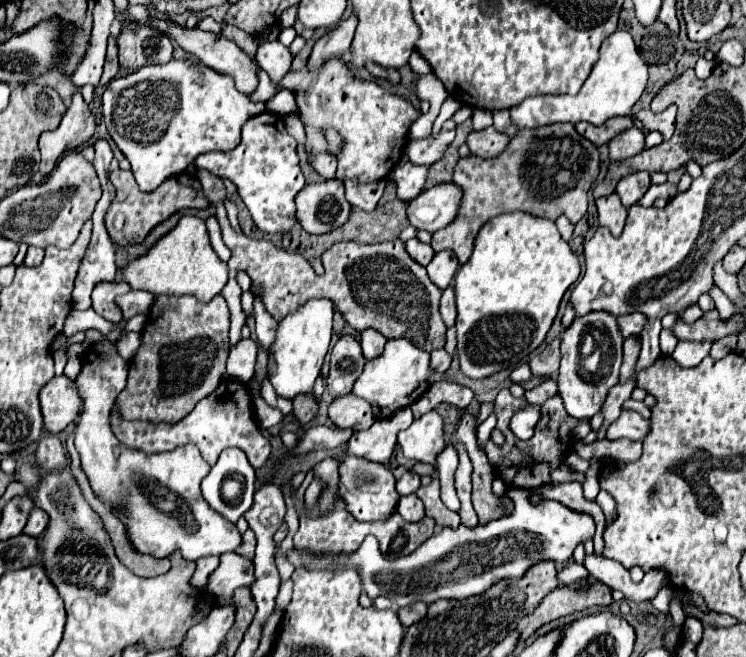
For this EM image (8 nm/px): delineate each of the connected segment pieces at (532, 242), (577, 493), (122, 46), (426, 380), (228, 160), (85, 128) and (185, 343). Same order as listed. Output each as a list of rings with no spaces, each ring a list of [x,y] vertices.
[[[511,212],[491,218],[477,234],[475,250],[455,274],[457,296],[457,356],[461,372],[473,380],[485,380],[505,368],[515,366],[531,354],[547,336],[559,302],[567,288],[579,278],[579,260],[561,238],[555,222],[533,216],[529,212]]]
[[[565,482],[563,486],[555,486],[555,490],[545,490],[543,492],[543,498],[547,500],[559,500],[561,504],[565,504],[567,508],[571,510],[577,510],[577,512],[587,512],[595,518],[597,522],[597,532],[595,532],[595,554],[603,554],[603,530],[605,530],[605,516],[599,508],[597,502],[591,502],[583,496],[583,486],[581,482]]]
[[[123,28],[119,36],[119,64],[125,70],[135,70],[147,64],[167,64],[171,60],[171,40],[155,28]]]
[[[397,338],[385,344],[383,354],[365,364],[363,374],[353,386],[353,394],[371,404],[377,420],[385,420],[391,418],[397,410],[411,406],[427,390],[429,384],[439,380],[443,380],[443,374],[435,374],[429,370],[429,354],[415,348],[415,344],[411,344],[409,340]]]
[[[273,112],[253,116],[243,126],[241,142],[231,152],[203,152],[195,158],[195,166],[237,184],[255,226],[261,232],[287,234],[297,224],[293,198],[305,186],[305,176],[299,168],[297,142],[287,134],[283,116]]]
[[[75,94],[61,124],[51,132],[43,132],[39,138],[41,176],[47,176],[67,150],[73,150],[79,144],[87,142],[93,136],[93,132],[95,132],[95,118],[87,108],[87,104],[83,102],[83,96]]]
[[[221,294],[209,304],[199,304],[193,296],[157,296],[147,314],[143,344],[129,362],[127,386],[115,406],[127,420],[179,422],[225,378],[227,348],[229,308]]]

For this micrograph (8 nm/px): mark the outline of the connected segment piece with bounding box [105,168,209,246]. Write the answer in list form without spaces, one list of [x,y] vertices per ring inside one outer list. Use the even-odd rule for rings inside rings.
[[[117,168],[109,174],[109,178],[111,178],[113,186],[117,188],[117,196],[105,214],[105,226],[107,226],[111,240],[119,246],[125,246],[129,242],[141,242],[155,224],[163,222],[165,218],[169,218],[173,212],[177,212],[181,208],[207,208],[209,206],[209,200],[205,198],[195,174],[185,172],[185,174],[171,176],[153,192],[141,192],[131,170]]]

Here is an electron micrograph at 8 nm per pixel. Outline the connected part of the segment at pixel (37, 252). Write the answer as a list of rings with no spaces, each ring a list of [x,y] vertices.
[[[29,246],[27,256],[25,256],[25,266],[39,266],[43,262],[43,248],[37,246]]]

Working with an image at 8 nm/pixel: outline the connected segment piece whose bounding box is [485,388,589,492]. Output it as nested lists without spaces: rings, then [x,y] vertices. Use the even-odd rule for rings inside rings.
[[[509,388],[501,390],[497,394],[497,400],[495,400],[495,414],[497,414],[497,430],[505,436],[505,442],[501,446],[497,446],[491,438],[487,440],[485,444],[485,452],[487,452],[487,458],[491,460],[495,472],[499,472],[499,476],[503,478],[505,486],[507,488],[521,488],[521,490],[535,490],[539,486],[545,486],[551,482],[551,472],[559,466],[563,466],[563,460],[567,456],[567,450],[569,450],[569,444],[571,444],[571,430],[581,424],[581,422],[589,422],[589,420],[577,420],[573,416],[567,414],[565,406],[563,406],[563,400],[559,394],[551,396],[543,406],[541,406],[541,418],[537,422],[537,428],[535,428],[535,434],[531,440],[519,440],[511,428],[509,428],[509,422],[513,418],[513,414],[521,408],[525,408],[529,402],[525,398],[515,398]],[[529,446],[537,446],[537,454],[531,452]]]

